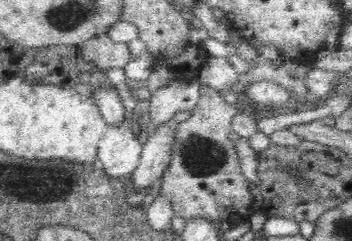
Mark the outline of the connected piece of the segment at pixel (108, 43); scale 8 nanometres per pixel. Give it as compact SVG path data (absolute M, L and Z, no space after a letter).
M107 33L84 40L79 46L84 58L104 73L108 68L125 68L130 61L128 43L116 42Z

